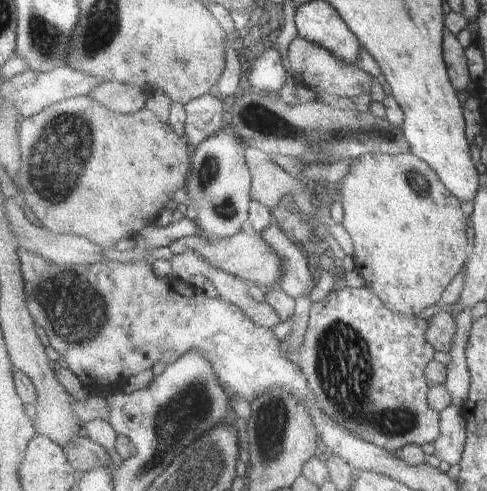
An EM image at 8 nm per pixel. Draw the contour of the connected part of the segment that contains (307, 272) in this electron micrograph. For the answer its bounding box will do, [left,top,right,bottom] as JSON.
[260,224,315,299]

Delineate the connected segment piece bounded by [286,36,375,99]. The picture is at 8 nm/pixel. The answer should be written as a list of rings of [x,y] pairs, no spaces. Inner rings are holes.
[[[297,36],[288,44],[286,49],[287,64],[293,68],[300,80],[313,92],[321,94],[337,94],[337,96],[353,98],[363,96],[371,92],[371,86],[375,82],[368,72],[365,72],[358,64],[345,65],[335,58],[327,49],[317,46],[304,38]]]

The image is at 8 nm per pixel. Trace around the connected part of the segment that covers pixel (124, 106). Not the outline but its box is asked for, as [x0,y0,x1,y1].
[91,82,147,114]

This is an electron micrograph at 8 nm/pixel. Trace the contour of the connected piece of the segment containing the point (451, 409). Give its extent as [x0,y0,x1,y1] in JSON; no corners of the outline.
[433,403,468,465]

